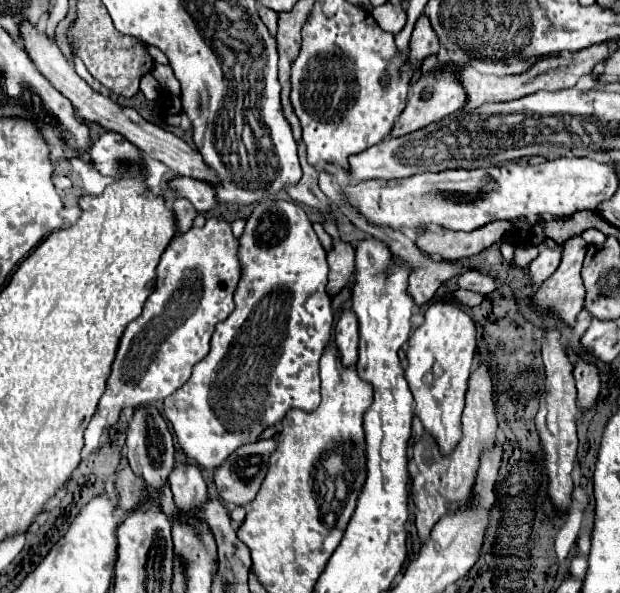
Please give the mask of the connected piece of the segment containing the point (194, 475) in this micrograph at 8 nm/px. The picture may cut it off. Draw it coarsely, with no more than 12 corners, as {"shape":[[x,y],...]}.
{"shape":[[175,463],[169,485],[181,513],[207,499],[199,465]]}

